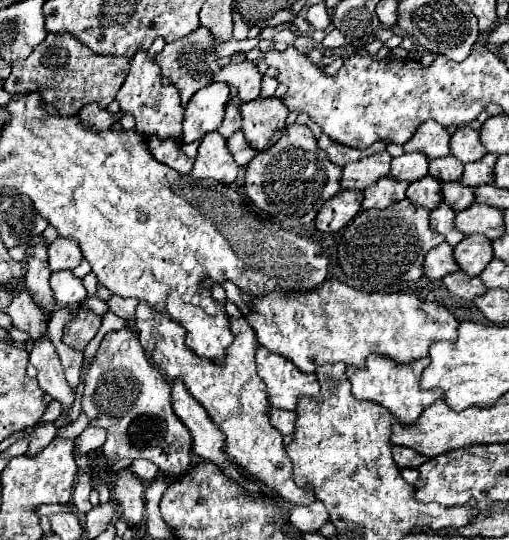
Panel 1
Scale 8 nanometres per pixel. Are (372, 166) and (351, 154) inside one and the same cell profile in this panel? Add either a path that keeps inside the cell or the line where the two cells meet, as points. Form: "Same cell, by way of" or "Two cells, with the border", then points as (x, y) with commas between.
Two cells, with the border (342, 168), (347, 163), (360, 161), (361, 159), (366, 159), (367, 157), (374, 155), (375, 153), (380, 153), (381, 151), (386, 150)

